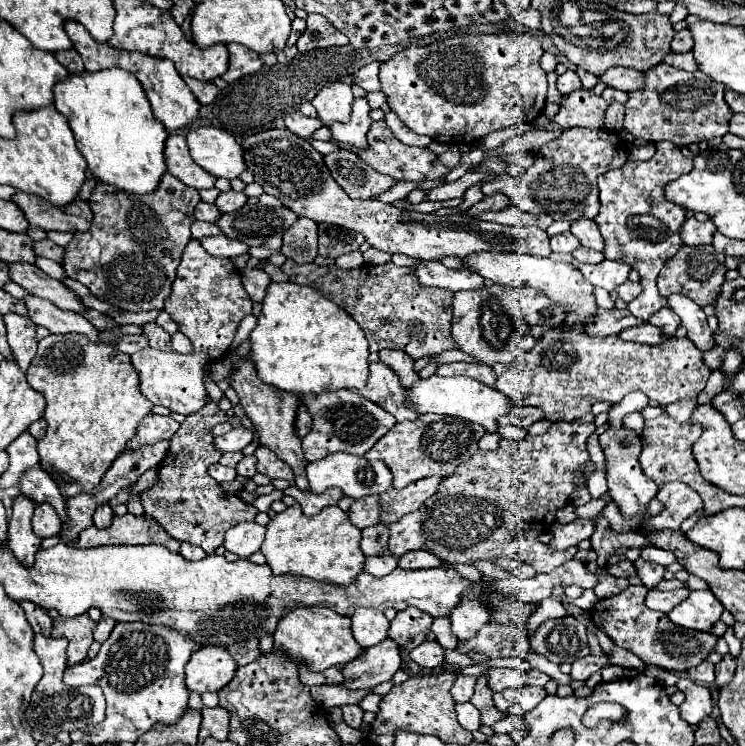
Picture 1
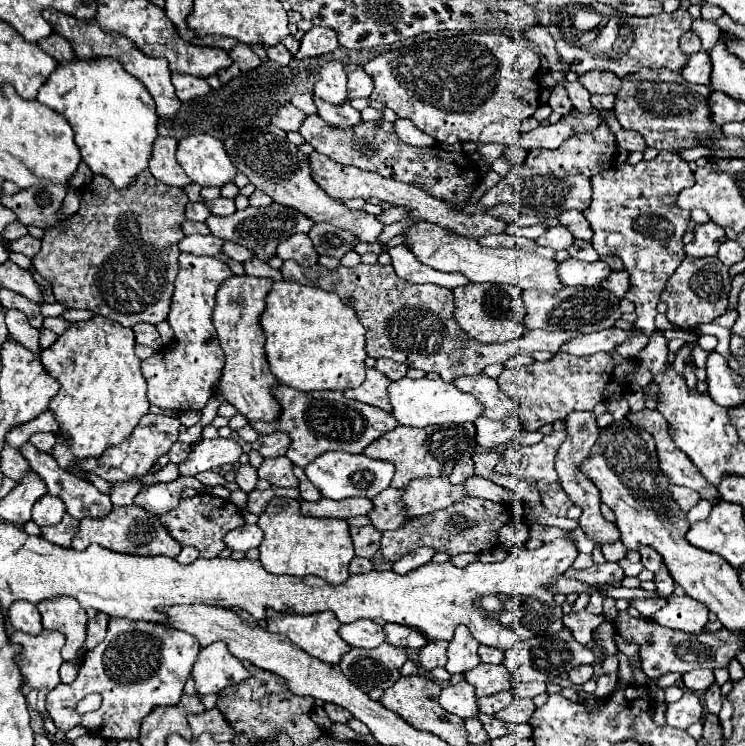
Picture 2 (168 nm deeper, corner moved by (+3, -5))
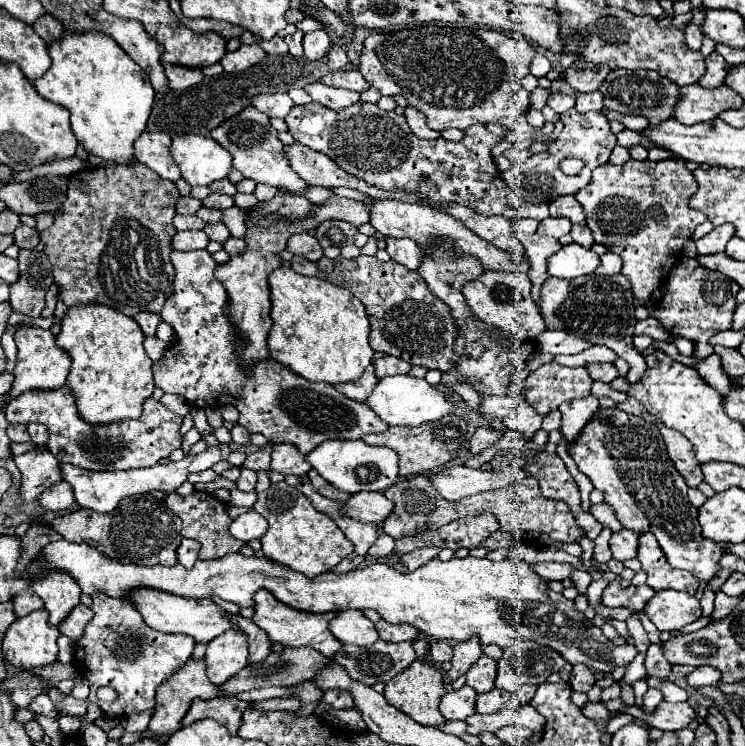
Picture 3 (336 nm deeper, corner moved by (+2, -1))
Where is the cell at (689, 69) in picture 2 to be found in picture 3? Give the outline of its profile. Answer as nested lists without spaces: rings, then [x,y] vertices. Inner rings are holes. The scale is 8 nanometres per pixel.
[[[713,51],[709,57],[705,57],[705,63],[707,63],[707,73],[705,77],[699,81],[699,85],[705,85],[705,87],[719,87],[725,83],[725,77],[727,77],[727,61],[717,53]]]

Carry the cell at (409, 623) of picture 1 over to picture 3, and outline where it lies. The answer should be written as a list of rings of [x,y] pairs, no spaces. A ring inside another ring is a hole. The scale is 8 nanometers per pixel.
[[[379,619],[375,623],[375,629],[377,629],[377,633],[379,633],[381,639],[393,641],[393,643],[415,641],[419,637],[419,631],[413,625],[393,625],[393,623],[387,623],[385,619]]]

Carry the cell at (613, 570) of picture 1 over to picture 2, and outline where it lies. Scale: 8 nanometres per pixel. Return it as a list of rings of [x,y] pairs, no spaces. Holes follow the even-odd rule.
[[[602,563],[602,565],[592,565],[590,569],[584,571],[570,567],[566,571],[566,577],[576,577],[578,581],[584,583],[616,583],[624,579],[624,571],[620,569],[618,563]]]

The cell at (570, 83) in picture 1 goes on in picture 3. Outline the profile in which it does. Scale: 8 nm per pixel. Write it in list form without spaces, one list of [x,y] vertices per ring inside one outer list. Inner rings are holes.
[[[551,93],[547,105],[561,115],[561,113],[565,113],[567,109],[571,109],[575,105],[575,99],[569,97],[569,95],[563,95],[563,93]]]

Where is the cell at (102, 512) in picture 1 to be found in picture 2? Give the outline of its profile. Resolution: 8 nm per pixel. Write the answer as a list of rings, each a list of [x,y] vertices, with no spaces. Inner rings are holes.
[[[28,443],[28,445],[24,445],[22,455],[24,455],[24,459],[32,465],[32,471],[36,471],[36,473],[46,481],[48,493],[54,495],[54,497],[58,497],[58,499],[62,499],[64,505],[66,505],[66,513],[70,513],[74,519],[78,519],[78,521],[84,519],[84,517],[102,519],[102,517],[106,517],[106,515],[110,513],[112,503],[110,503],[110,497],[108,497],[108,495],[100,493],[92,483],[88,483],[88,481],[84,481],[84,479],[80,479],[80,477],[76,477],[76,475],[60,469],[60,467],[56,465],[56,461],[54,461],[48,453],[42,453],[42,451],[38,451],[32,443]]]

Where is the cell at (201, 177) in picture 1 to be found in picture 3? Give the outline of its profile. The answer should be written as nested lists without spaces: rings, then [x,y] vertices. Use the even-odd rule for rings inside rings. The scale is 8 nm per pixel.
[[[141,133],[133,143],[135,161],[147,165],[163,179],[177,181],[181,173],[169,153],[169,145],[171,145],[171,137],[167,133]]]

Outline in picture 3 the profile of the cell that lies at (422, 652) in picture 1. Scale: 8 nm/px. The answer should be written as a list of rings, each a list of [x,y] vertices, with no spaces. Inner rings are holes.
[[[433,641],[429,647],[429,655],[435,663],[445,663],[445,661],[451,661],[453,647],[449,645],[449,641]]]

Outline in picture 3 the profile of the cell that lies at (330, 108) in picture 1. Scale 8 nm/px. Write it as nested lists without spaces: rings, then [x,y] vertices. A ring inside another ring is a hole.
[[[331,45],[329,53],[327,53],[327,59],[329,59],[329,69],[331,71],[341,71],[349,63],[347,53],[345,53],[345,49],[341,45]]]

